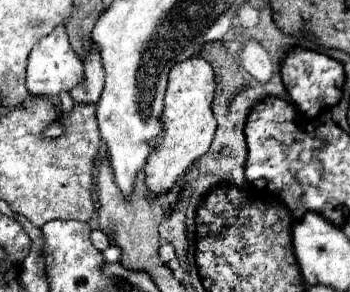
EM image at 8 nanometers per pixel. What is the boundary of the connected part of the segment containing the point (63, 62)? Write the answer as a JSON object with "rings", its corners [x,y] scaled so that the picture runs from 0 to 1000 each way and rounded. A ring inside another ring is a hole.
{"rings":[[[160,89],[160,103],[137,123],[126,123],[86,178],[80,199],[80,267],[74,267],[74,295],[86,322],[131,322],[131,329],[166,329],[171,315],[194,315],[200,301],[223,295],[234,274],[234,212],[217,192],[217,178],[206,171],[200,144],[194,144],[194,116],[183,103],[183,89]]]}

